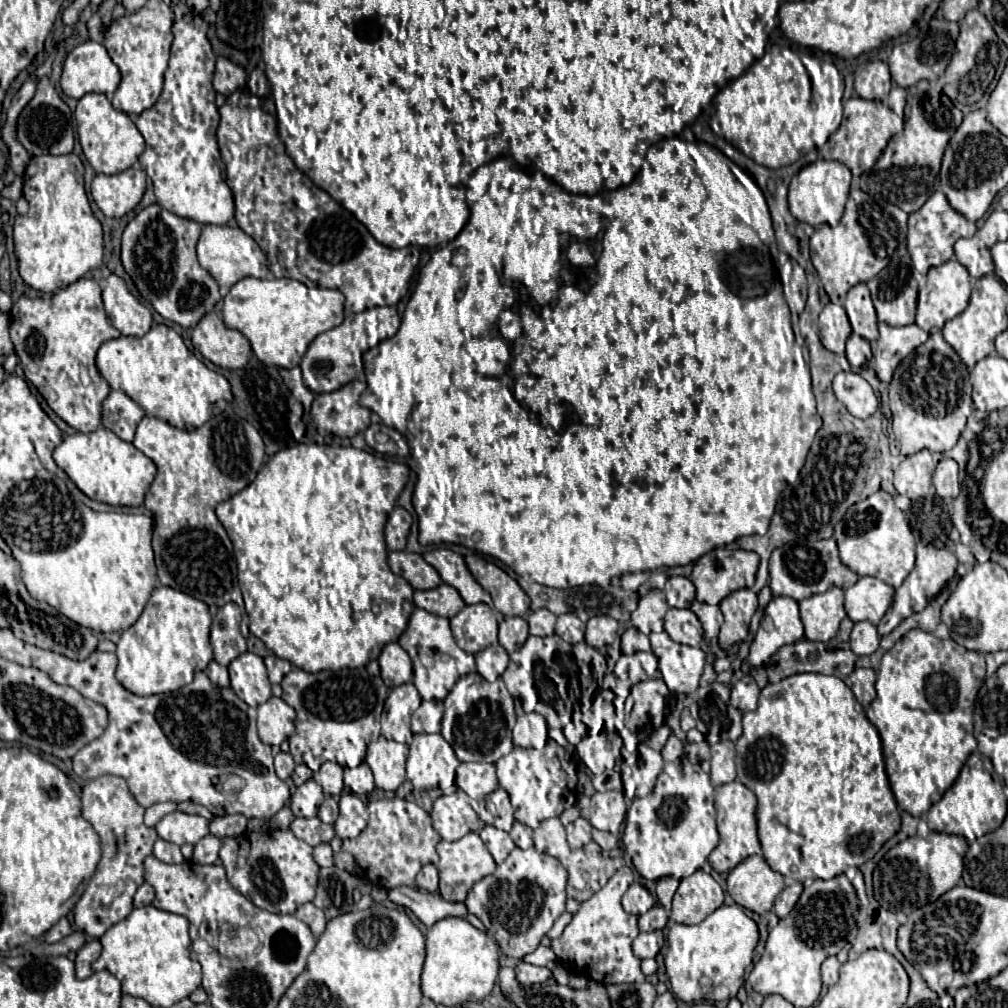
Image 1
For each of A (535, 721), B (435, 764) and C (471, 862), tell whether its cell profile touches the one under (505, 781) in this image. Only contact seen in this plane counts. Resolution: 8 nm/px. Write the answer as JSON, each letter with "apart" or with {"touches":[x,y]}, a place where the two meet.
{"A":{"touches":[532,747]},"B":"apart","C":"apart"}

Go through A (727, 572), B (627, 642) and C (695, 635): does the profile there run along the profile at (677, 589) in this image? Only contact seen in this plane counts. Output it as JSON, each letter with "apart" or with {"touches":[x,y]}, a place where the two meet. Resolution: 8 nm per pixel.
{"A":{"touches":[694,587]},"B":"apart","C":{"touches":[679,607]}}

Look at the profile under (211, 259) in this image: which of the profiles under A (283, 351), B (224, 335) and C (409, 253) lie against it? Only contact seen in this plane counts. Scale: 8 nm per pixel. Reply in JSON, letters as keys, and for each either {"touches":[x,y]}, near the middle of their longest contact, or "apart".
{"A":{"touches":[248,276]},"B":"apart","C":{"touches":[258,245]}}

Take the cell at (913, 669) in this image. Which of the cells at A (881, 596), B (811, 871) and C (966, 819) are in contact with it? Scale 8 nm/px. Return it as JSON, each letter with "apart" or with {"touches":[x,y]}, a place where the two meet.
{"A":"apart","B":{"touches":[883,760]},"C":{"touches":[952,782]}}

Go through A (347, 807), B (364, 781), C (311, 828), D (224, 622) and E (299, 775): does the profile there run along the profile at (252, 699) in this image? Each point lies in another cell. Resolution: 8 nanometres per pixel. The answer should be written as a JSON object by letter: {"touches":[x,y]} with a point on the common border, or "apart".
{"A":"apart","B":"apart","C":"apart","D":{"touches":[236,657]},"E":"apart"}

